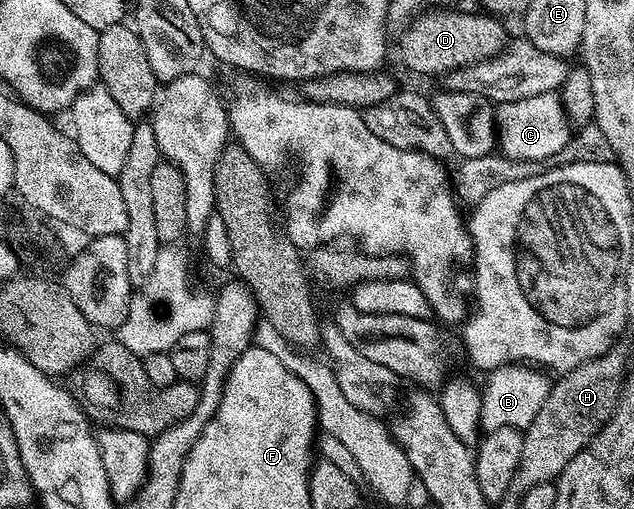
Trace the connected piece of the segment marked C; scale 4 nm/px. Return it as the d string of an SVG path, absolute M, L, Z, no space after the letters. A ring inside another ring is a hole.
M558 92L536 94L536 98L524 98L516 102L499 104L496 108L496 140L501 155L508 159L546 159L568 146L572 137L572 125L562 105Z

